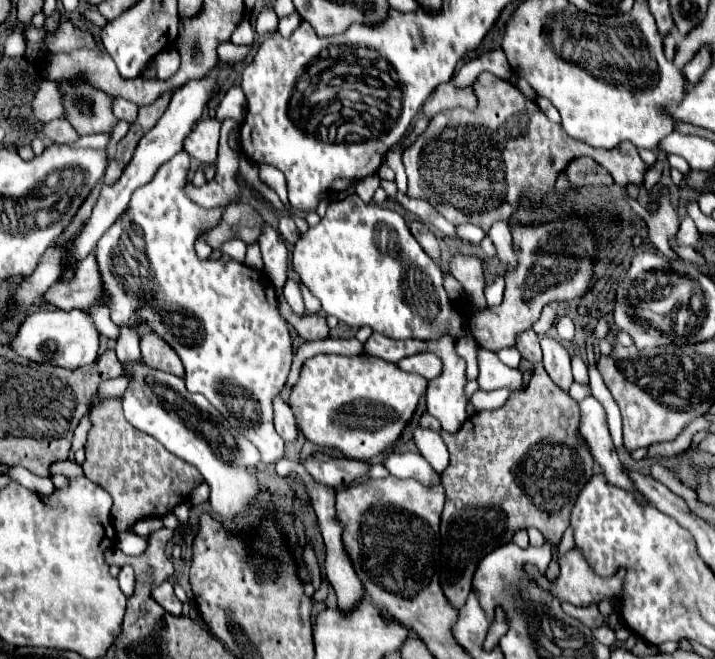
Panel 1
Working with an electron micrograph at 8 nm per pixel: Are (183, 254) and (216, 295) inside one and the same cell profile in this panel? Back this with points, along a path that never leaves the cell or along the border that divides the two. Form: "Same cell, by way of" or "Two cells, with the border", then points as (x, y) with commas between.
Same cell, by way of (177, 259), (193, 299)

